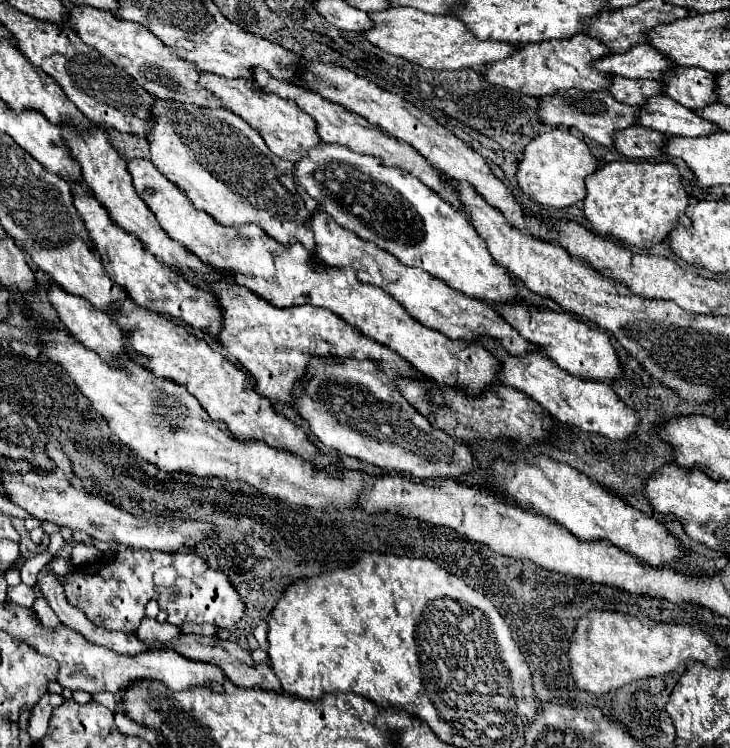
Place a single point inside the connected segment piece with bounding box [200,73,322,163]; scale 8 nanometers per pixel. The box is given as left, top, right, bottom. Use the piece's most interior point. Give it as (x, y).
(290, 133)

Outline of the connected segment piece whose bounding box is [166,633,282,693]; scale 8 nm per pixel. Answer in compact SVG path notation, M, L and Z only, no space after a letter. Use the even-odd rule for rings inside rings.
M182 633L180 637L172 639L166 643L166 649L172 649L176 653L180 653L182 657L188 657L192 661L204 661L204 663L212 663L218 669L222 669L226 673L226 677L236 683L238 687L262 687L262 689L270 689L270 691L278 691L280 689L280 681L274 677L274 671L270 665L266 663L256 663L248 651L244 651L240 645L232 643L232 641L222 641L218 637L204 637L204 635L186 635Z

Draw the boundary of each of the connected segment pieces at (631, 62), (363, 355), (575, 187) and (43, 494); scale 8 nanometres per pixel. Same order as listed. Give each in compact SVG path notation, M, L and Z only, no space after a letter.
M640 43L628 49L626 53L606 53L596 59L594 69L610 75L620 75L628 79L660 79L666 69L674 69L660 51Z
M226 281L208 289L214 293L224 313L224 327L218 335L220 349L234 355L240 365L248 373L252 373L252 377L256 379L258 393L270 399L272 403L292 405L292 389L304 379L312 355L332 357L336 361L370 359L378 363L380 371L388 377L410 377L428 381L428 377L412 369L412 365L408 365L408 361L404 361L392 349L378 345L376 341L368 341L368 337L364 337L362 333L352 333L352 325L340 321L340 317L336 317L328 309L314 309L312 305L278 309L262 297L256 297L250 289L232 283L228 285Z
M552 129L544 135L538 135L536 139L532 139L530 145L526 145L522 161L518 163L516 181L520 189L542 207L564 209L576 205L586 197L584 179L594 171L596 171L596 157L590 153L588 145L582 139L570 135L568 131Z
M36 469L28 471L28 473L10 473L10 471L2 471L2 487L8 495L8 499L22 507L24 511L28 511L32 517L36 519L48 519L56 525L64 525L80 531L86 531L88 535L100 539L100 541L108 541L108 543L122 543L128 547L136 547L136 549L148 549L148 551L186 551L190 545L202 543L208 537L212 537L214 525L204 523L204 521L168 521L164 525L152 525L152 523L144 523L142 519L132 517L128 511L114 507L110 501L96 497L88 491L76 489L74 485L70 485L70 481L62 475L62 471L58 469L56 473L40 473Z

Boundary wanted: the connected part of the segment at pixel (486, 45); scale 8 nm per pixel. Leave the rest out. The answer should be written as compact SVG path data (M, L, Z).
M388 7L384 11L368 13L374 21L372 29L362 31L362 35L376 45L380 51L402 57L416 65L428 69L466 69L466 67L482 67L486 63L502 61L512 55L516 45L500 43L500 41L480 41L476 39L466 25L454 15L430 15L424 11L416 11L412 7Z

